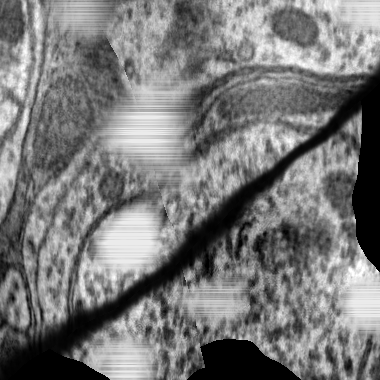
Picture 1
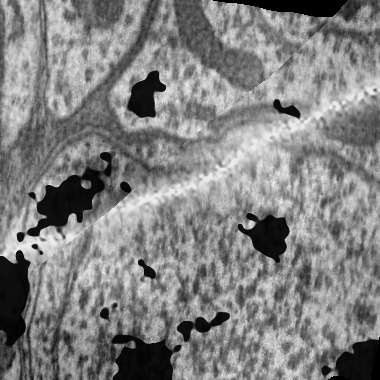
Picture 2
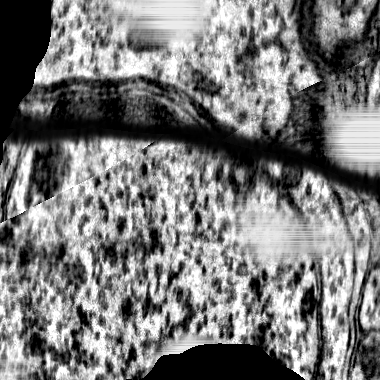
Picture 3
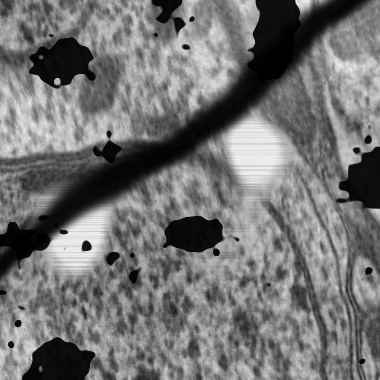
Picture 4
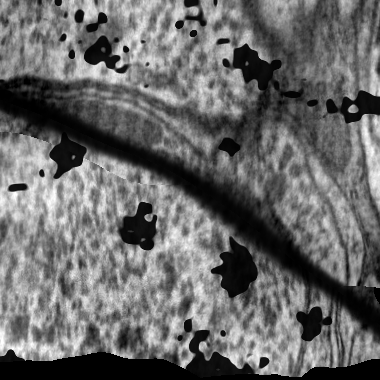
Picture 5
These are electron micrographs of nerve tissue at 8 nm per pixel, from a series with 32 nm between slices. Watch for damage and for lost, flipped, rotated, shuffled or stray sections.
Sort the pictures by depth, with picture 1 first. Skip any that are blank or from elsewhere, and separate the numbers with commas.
1, 3, 5, 4, 2

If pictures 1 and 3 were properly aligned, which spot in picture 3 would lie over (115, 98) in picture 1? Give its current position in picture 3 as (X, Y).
(292, 136)

